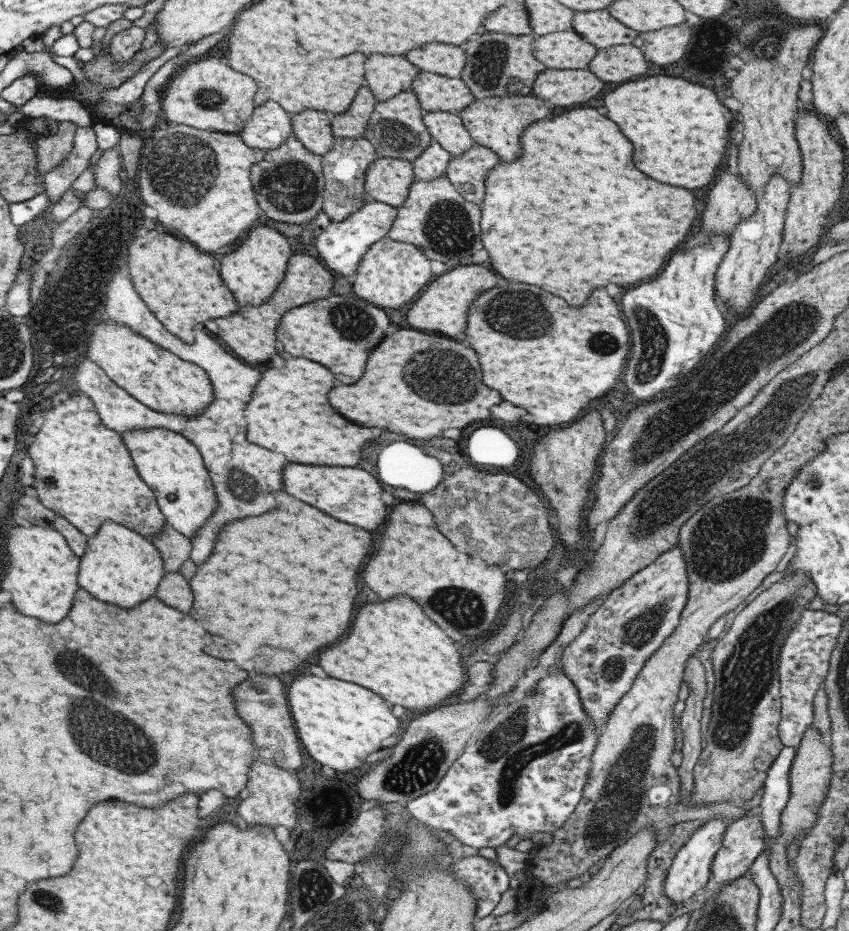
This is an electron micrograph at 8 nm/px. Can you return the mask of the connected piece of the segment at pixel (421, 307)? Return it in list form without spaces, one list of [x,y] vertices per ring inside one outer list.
[[[472,264],[452,267],[446,274],[435,276],[432,282],[424,288],[420,298],[416,298],[416,301],[406,308],[404,311],[406,322],[418,331],[460,340],[462,332],[466,330],[466,318],[468,318],[468,308],[472,300],[476,300],[484,290],[490,290],[500,284],[500,280],[504,278],[498,274],[492,274],[484,266]]]

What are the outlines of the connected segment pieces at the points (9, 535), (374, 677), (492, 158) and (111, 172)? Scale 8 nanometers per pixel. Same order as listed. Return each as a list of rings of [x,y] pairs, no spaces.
[[[23,523],[21,525],[12,526],[6,530],[6,570],[4,570],[4,578],[2,578],[2,588],[6,592],[12,594],[12,604],[18,608],[18,612],[26,614],[26,616],[36,616],[44,622],[60,622],[64,616],[70,611],[72,606],[72,598],[75,598],[75,592],[78,590],[77,581],[79,571],[79,556],[70,549],[65,536],[54,527],[43,527]]]
[[[394,596],[392,600],[382,600],[376,604],[364,604],[356,610],[356,620],[352,620],[352,628],[340,638],[340,642],[324,648],[318,656],[318,664],[328,676],[348,680],[360,684],[392,705],[400,704],[408,708],[409,715],[426,713],[437,709],[446,698],[456,697],[466,686],[466,655],[460,650],[450,636],[442,632],[422,608],[408,596]]]
[[[472,145],[466,152],[453,156],[448,163],[446,177],[452,183],[452,186],[470,202],[479,204],[483,201],[485,195],[485,176],[500,162],[499,156],[484,145]]]
[[[112,147],[105,150],[99,160],[93,165],[95,186],[107,190],[113,196],[120,192],[120,171],[124,170],[123,161],[119,154],[119,147]]]

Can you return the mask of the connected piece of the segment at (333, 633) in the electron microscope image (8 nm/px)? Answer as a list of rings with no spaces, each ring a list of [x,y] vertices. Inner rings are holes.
[[[286,491],[278,492],[278,506],[272,512],[266,512],[264,516],[252,516],[248,520],[234,520],[232,524],[224,526],[224,532],[220,532],[216,540],[216,548],[212,556],[200,564],[194,572],[194,578],[190,580],[190,588],[194,594],[194,606],[190,616],[208,630],[224,626],[226,632],[214,632],[230,642],[244,644],[244,640],[252,640],[252,648],[268,646],[278,648],[288,654],[288,670],[268,670],[270,674],[290,672],[296,664],[296,668],[316,650],[324,648],[326,644],[336,642],[342,632],[348,630],[348,624],[354,614],[354,598],[358,590],[358,574],[368,558],[368,554],[374,548],[372,534],[362,528],[352,528],[352,524],[344,524],[334,520],[332,516],[326,516],[318,508],[312,508],[292,496]]]

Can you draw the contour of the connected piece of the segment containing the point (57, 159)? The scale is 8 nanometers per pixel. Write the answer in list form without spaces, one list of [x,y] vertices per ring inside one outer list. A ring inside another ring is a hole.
[[[62,121],[55,135],[52,137],[44,135],[44,138],[31,142],[37,156],[37,172],[41,176],[45,176],[47,172],[59,166],[68,156],[73,147],[77,127],[75,122]]]

